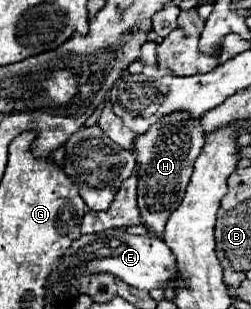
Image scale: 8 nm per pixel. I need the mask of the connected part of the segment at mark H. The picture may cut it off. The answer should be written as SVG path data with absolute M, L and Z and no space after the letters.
M184 113L168 115L168 119L160 119L160 123L154 123L144 135L136 137L134 153L138 159L138 207L142 223L156 237L164 233L168 215L176 211L180 199L184 197L188 179L192 175L192 163L200 155L204 139L206 135L200 131L200 117L192 119Z

